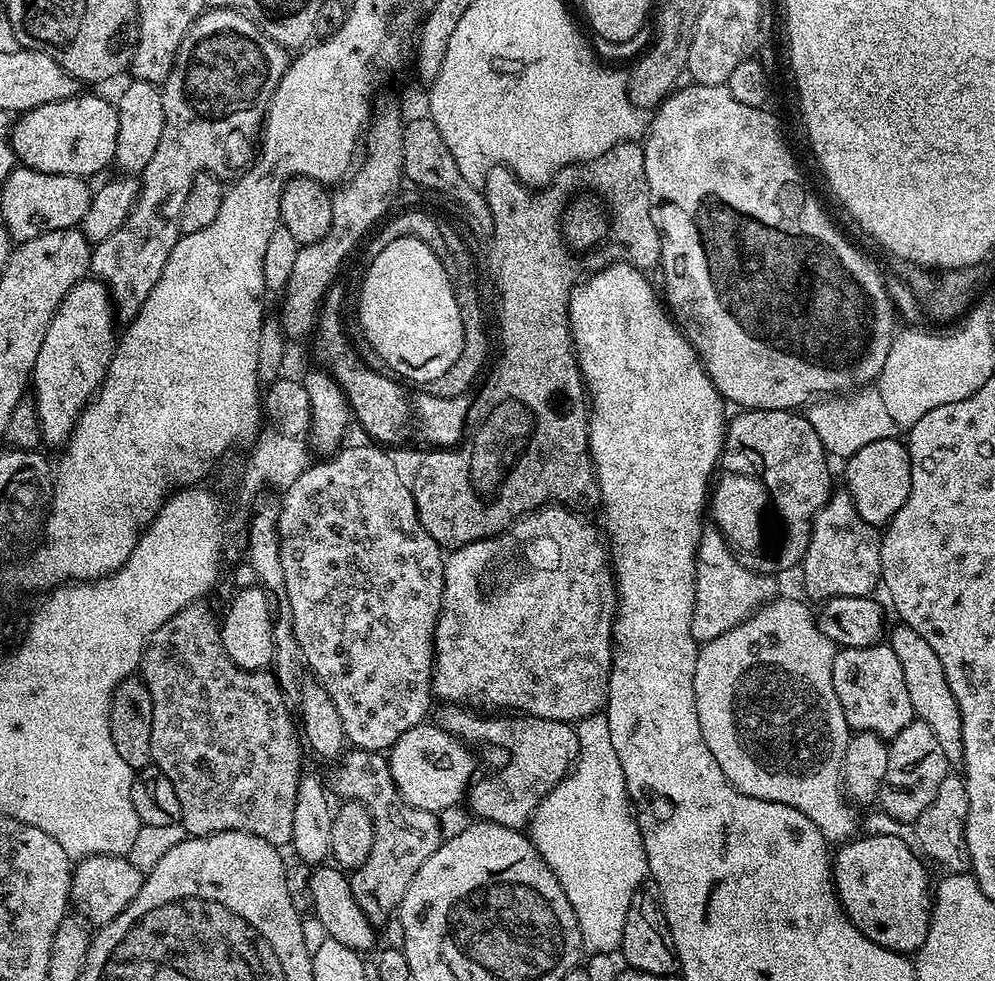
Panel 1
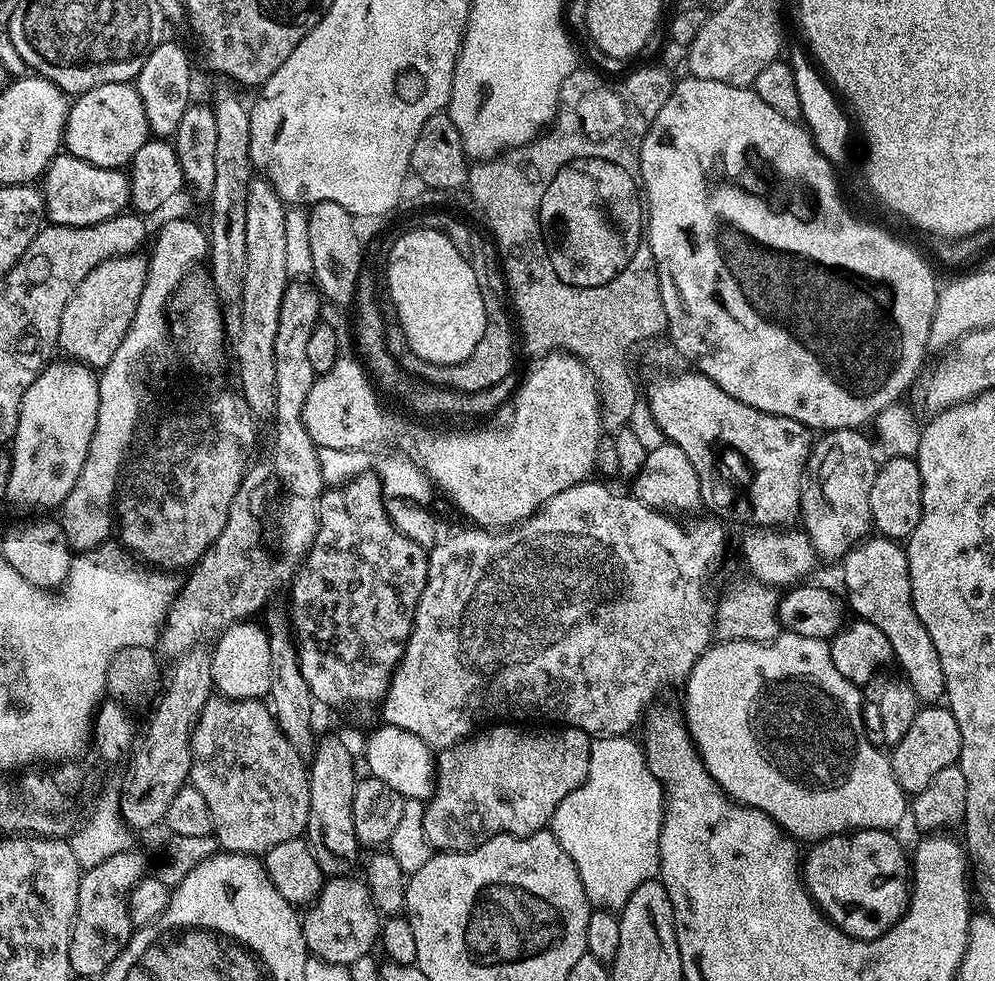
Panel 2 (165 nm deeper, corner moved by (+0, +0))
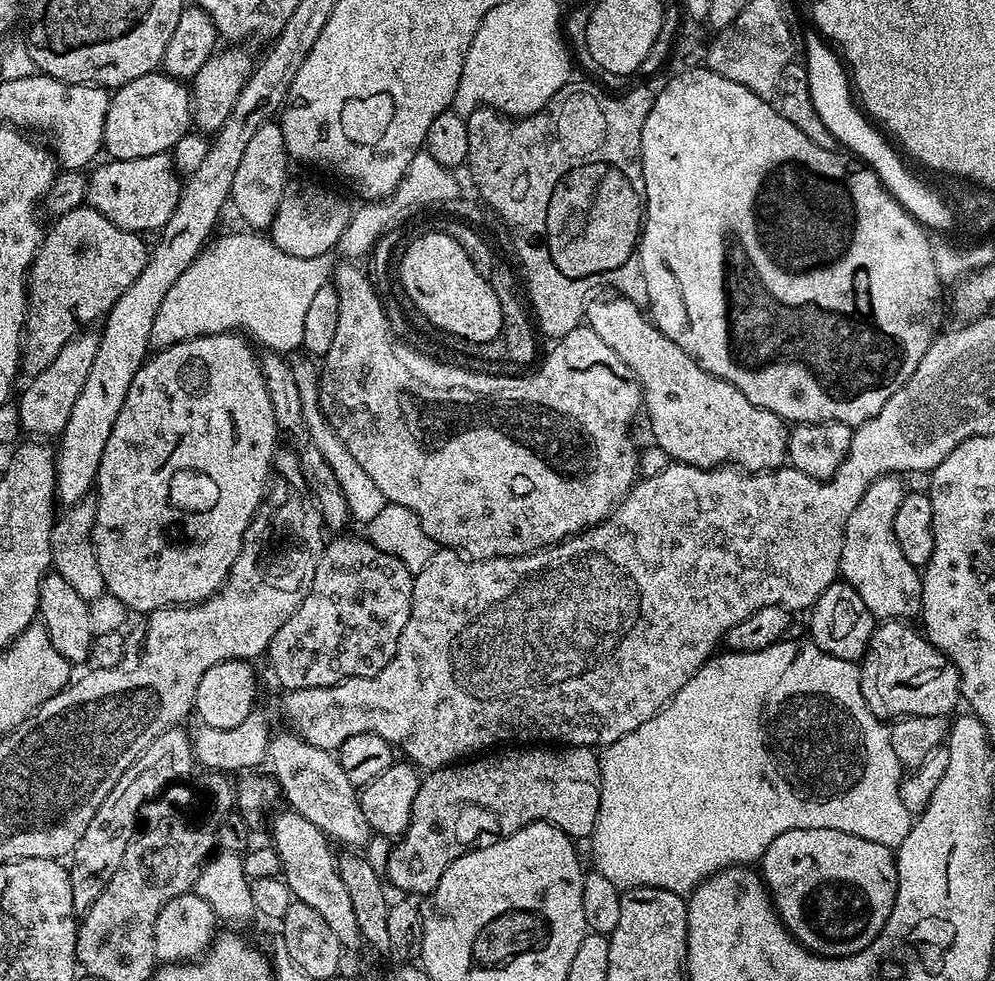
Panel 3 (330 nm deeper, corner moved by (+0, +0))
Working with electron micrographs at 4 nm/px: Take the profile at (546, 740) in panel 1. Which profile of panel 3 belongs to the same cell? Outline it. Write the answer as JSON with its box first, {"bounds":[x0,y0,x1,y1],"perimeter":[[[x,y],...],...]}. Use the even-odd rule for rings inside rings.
{"bounds":[386,746,602,894],"perimeter":[[[512,746],[507,750],[496,750],[491,754],[484,754],[479,758],[469,759],[467,762],[449,764],[447,768],[431,769],[431,771],[421,779],[420,785],[418,786],[418,795],[414,798],[414,810],[412,811],[412,817],[410,818],[410,826],[404,831],[404,835],[395,841],[393,850],[389,854],[386,871],[387,883],[391,885],[391,887],[393,884],[394,887],[401,888],[401,890],[404,891],[404,894],[412,894],[408,892],[421,892],[421,894],[427,893],[429,889],[438,886],[438,878],[442,878],[442,874],[446,874],[446,866],[450,866],[450,862],[454,862],[458,856],[469,851],[477,841],[484,838],[479,838],[479,836],[484,836],[487,832],[490,834],[489,837],[499,838],[514,834],[518,830],[522,830],[531,824],[539,824],[543,822],[545,824],[552,824],[556,828],[561,828],[567,836],[573,838],[579,838],[579,836],[584,836],[584,838],[591,837],[592,833],[597,831],[598,828],[601,794],[602,782],[600,781],[600,757],[591,748],[578,748],[575,746]]]}

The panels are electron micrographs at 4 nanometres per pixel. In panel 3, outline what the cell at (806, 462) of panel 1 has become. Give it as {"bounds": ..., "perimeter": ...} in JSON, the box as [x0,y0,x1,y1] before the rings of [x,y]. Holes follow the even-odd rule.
{"bounds":[586,294,790,472],"perimeter":[[[619,294],[609,296],[612,296],[609,300],[593,299],[587,305],[586,324],[606,346],[610,346],[610,350],[614,350],[614,354],[618,354],[618,358],[622,358],[622,362],[626,362],[626,366],[630,366],[640,383],[642,408],[646,416],[648,412],[655,447],[662,449],[673,461],[699,468],[719,468],[727,462],[745,472],[771,472],[787,461],[790,428],[781,416],[762,410],[762,406],[754,406],[742,390],[698,366],[682,346],[666,338],[645,313],[644,316],[640,313],[641,305]]]}

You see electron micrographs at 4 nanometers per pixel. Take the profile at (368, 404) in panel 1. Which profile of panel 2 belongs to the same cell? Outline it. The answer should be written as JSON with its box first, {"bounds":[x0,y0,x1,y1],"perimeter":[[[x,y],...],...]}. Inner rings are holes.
{"bounds":[358,328,518,422],"perimeter":[[[364,328],[364,346],[358,350],[358,356],[381,393],[389,392],[394,399],[401,400],[416,415],[413,417],[429,416],[432,419],[429,421],[432,422],[452,422],[448,420],[460,420],[463,416],[491,417],[511,401],[518,387],[518,376],[515,371],[506,374],[506,378],[499,379],[494,386],[477,392],[457,392],[452,388],[436,387],[435,384],[421,382],[415,376],[407,374],[391,356],[386,338],[380,340],[380,336],[376,336],[376,332],[368,332],[368,328]]]}

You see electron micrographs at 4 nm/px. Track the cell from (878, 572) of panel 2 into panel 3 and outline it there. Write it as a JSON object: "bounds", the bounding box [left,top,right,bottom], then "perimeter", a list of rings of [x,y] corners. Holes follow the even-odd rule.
{"bounds":[840,475,922,622],"perimeter":[[[899,475],[883,476],[875,480],[862,494],[862,502],[854,506],[854,514],[846,518],[842,538],[840,576],[843,583],[858,590],[858,598],[866,602],[877,621],[902,620],[912,622],[920,615],[922,606],[922,576],[902,555],[898,538],[894,538],[894,516],[906,494],[905,481]]]}

